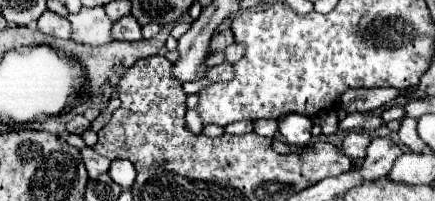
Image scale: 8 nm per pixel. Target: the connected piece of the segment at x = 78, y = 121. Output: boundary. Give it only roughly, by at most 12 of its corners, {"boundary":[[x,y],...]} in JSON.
{"boundary":[[74,116],[66,130],[72,134],[82,134],[90,128],[84,116]]}

